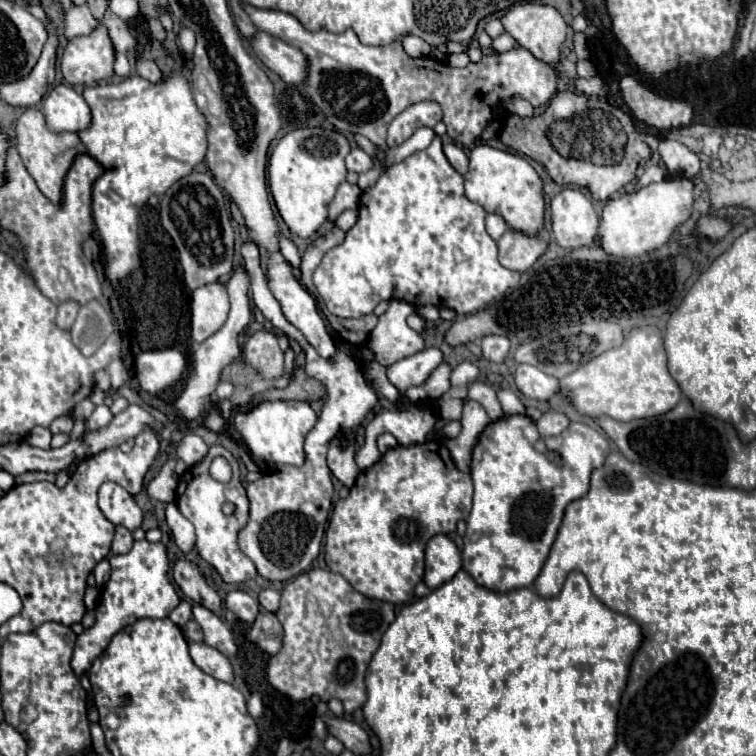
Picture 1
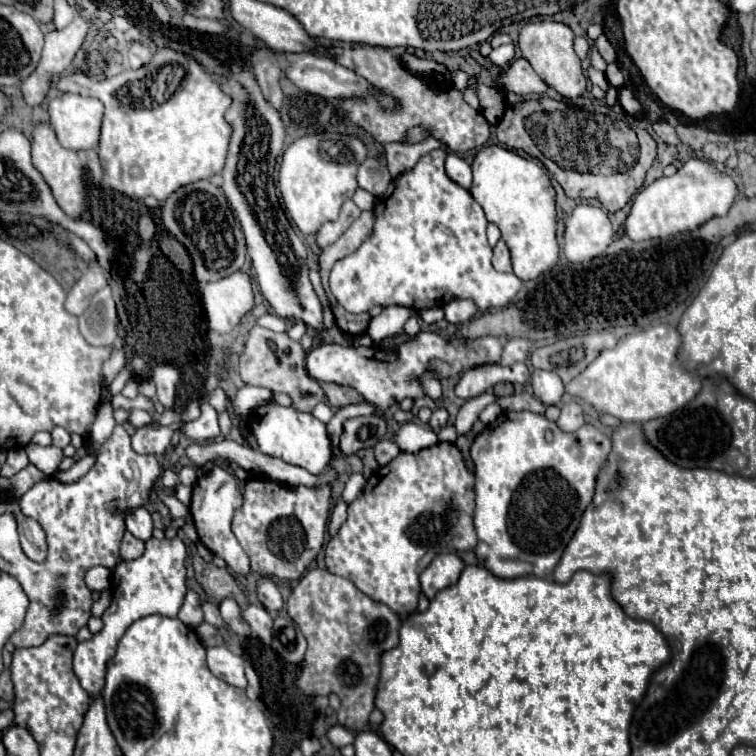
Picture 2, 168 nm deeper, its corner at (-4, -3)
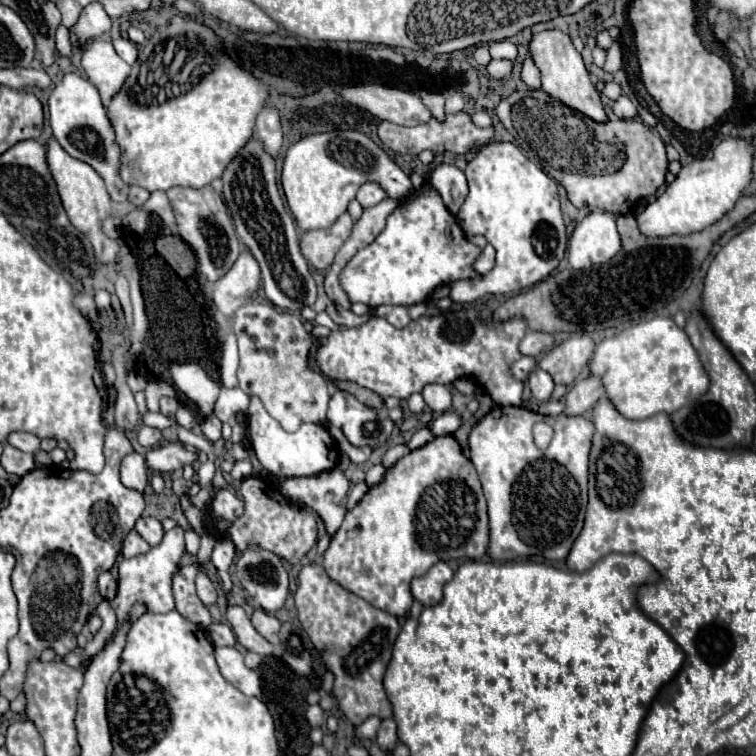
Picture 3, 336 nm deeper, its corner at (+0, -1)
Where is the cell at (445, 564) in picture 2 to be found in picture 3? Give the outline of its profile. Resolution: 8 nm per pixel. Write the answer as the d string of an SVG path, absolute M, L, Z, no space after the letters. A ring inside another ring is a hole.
M439 561L425 575L415 577L411 581L411 593L423 607L435 605L443 597L443 585L449 583L451 579L453 579L453 569L445 561Z

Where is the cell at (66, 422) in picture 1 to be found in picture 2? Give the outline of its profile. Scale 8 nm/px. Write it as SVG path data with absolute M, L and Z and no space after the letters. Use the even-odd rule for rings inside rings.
M55 427L51 431L51 437L53 437L53 445L59 447L59 449L65 449L69 445L69 441L71 441L71 435L63 427Z

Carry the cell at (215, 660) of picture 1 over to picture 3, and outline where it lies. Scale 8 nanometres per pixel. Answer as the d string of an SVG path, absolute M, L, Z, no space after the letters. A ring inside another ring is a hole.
M235 647L215 649L215 659L217 659L221 675L233 687L237 687L241 693L245 693L249 697L259 697L261 695L259 675L255 671L251 671L249 667L245 667L243 655Z

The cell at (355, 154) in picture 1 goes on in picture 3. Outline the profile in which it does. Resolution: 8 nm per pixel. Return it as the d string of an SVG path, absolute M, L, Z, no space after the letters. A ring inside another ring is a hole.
M369 181L365 185L361 185L361 189L357 191L357 201L363 205L363 207L371 207L371 205L377 205L379 201L385 199L385 191L381 189L381 185Z

